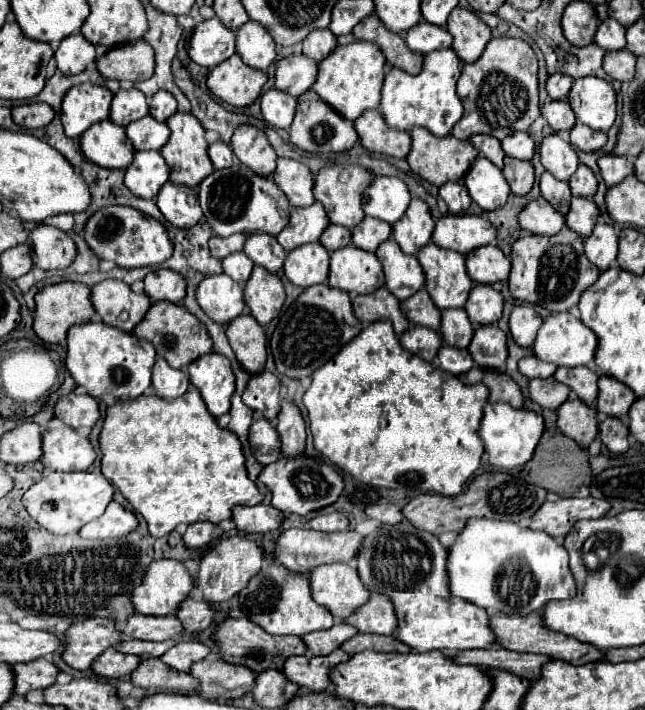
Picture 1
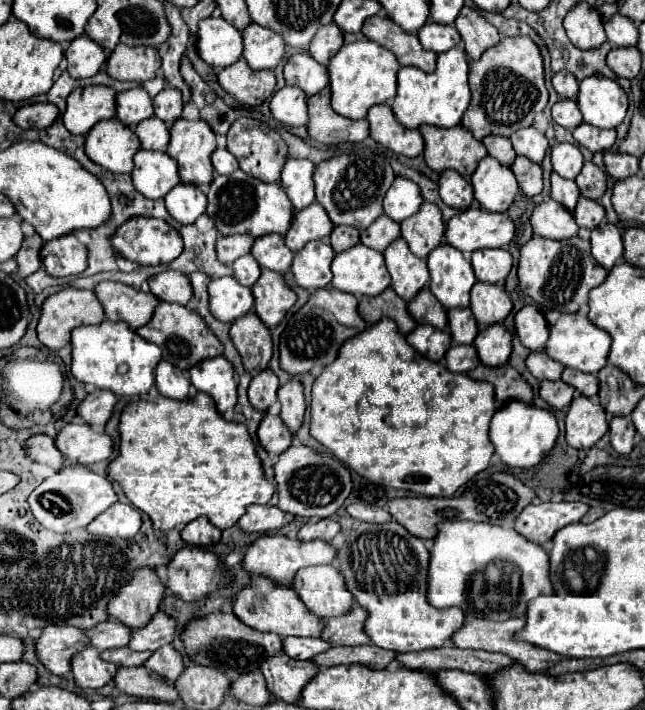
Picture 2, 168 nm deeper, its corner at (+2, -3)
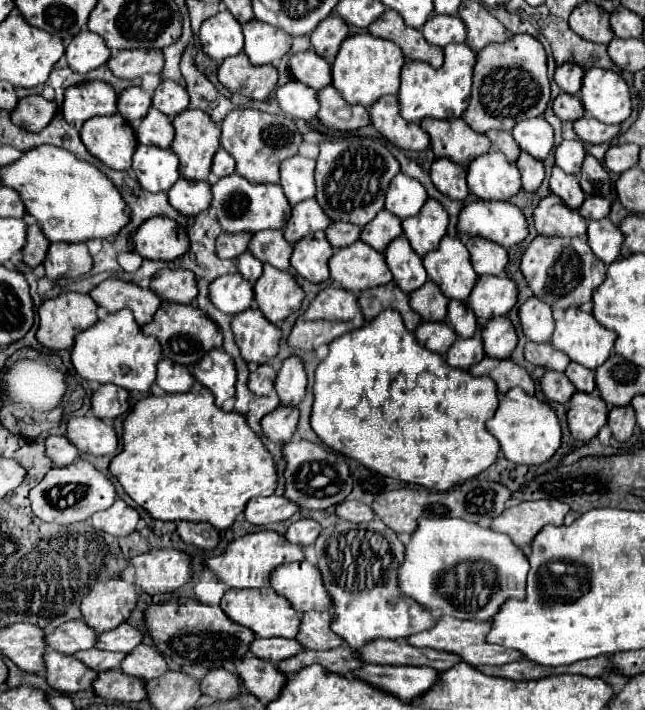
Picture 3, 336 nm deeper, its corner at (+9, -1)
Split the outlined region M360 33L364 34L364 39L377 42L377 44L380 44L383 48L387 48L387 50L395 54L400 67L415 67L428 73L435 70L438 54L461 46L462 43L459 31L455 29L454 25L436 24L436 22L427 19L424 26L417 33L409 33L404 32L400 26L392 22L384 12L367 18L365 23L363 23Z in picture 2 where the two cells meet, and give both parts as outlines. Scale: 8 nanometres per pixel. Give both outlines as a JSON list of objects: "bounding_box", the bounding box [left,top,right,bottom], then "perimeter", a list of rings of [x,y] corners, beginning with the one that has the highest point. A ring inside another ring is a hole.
[{"bounding_box":[360,12,436,73],"perimeter":[[[384,12],[367,18],[360,33],[364,39],[377,42],[395,54],[400,67],[415,67],[428,73],[436,68],[436,52],[424,49],[416,33],[404,32]]]},{"bounding_box":[416,19,462,55],"perimeter":[[[427,19],[416,35],[424,49],[436,52],[437,55],[461,46],[462,43],[454,25],[436,24],[430,19]]]}]

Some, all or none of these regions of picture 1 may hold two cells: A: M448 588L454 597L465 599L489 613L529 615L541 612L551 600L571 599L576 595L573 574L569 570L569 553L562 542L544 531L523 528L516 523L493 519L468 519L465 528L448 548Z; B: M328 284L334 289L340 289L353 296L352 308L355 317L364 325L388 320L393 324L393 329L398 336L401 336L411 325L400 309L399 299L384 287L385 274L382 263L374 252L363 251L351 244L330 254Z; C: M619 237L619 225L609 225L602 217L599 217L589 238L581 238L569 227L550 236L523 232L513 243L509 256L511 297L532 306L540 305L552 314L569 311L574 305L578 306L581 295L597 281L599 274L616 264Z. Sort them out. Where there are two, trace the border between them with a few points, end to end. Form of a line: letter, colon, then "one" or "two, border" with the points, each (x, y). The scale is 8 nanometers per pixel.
A: one
B: two, border (383, 286), (366, 294), (356, 293), (352, 295)
C: two, border (586, 238), (583, 244), (584, 253), (602, 271)

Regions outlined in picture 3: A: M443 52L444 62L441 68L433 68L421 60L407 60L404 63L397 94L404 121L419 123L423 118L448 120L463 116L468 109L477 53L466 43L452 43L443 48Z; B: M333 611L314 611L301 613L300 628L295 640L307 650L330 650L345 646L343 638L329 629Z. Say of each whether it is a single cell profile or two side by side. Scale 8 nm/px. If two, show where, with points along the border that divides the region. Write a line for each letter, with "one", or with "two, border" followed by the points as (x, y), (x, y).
A: one
B: one

